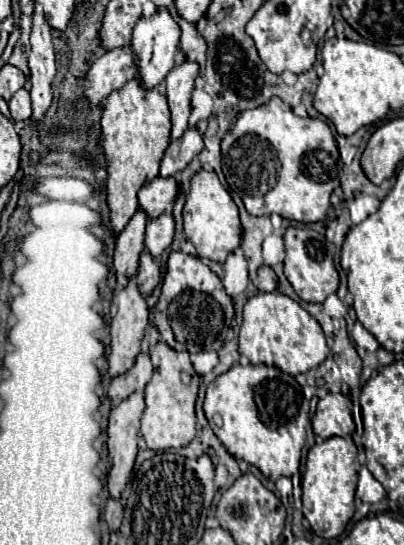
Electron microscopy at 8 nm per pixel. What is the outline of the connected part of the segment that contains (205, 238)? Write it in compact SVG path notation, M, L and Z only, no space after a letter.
M200 170L190 180L190 194L184 204L184 234L196 246L198 256L214 262L224 262L226 256L240 244L238 208L226 188L220 184L216 172Z

